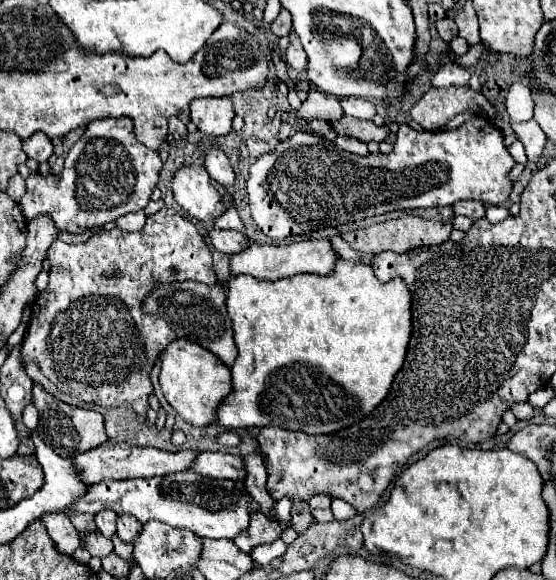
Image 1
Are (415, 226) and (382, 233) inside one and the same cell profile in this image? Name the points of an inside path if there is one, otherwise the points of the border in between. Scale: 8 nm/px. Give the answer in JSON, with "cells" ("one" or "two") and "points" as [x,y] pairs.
{"cells":"one","points":[[407,233]]}

